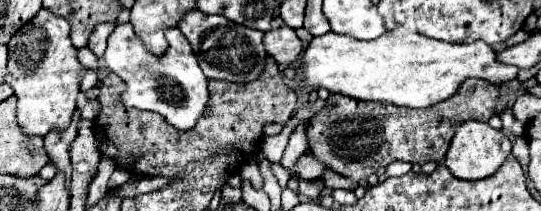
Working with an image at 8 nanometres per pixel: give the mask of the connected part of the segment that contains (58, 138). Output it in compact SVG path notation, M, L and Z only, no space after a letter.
M76 110L70 126L66 130L52 130L50 134L46 134L44 138L44 146L46 146L46 152L50 156L50 160L58 166L60 172L66 174L66 186L70 186L70 174L72 174L72 168L70 168L70 142L76 138L76 124L80 120L80 110Z

